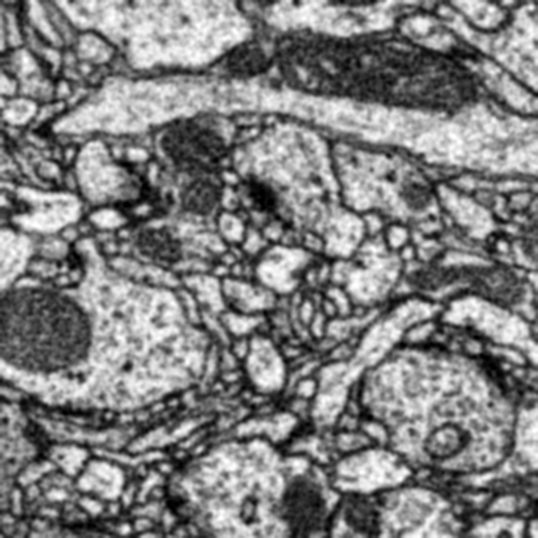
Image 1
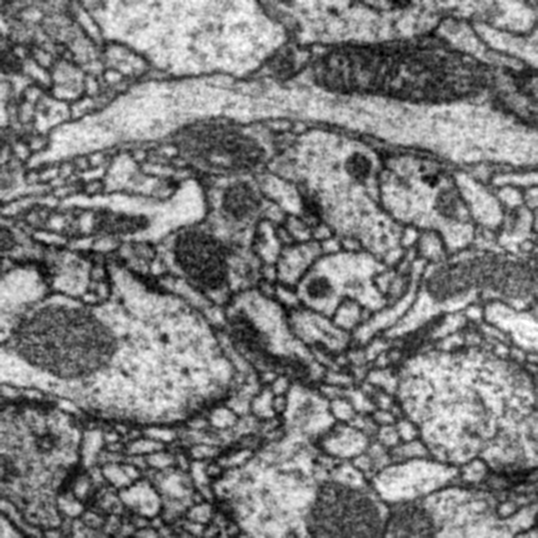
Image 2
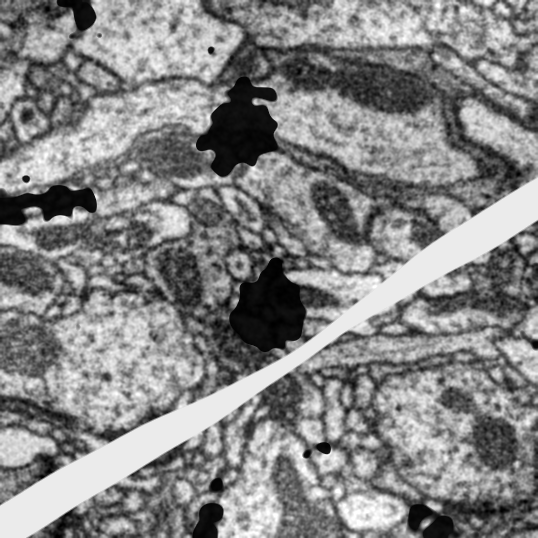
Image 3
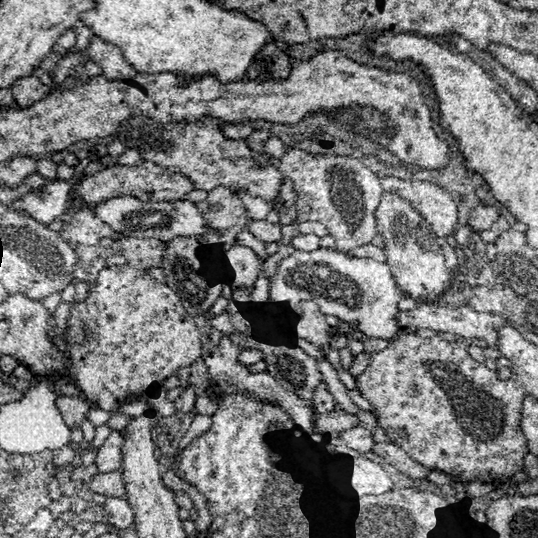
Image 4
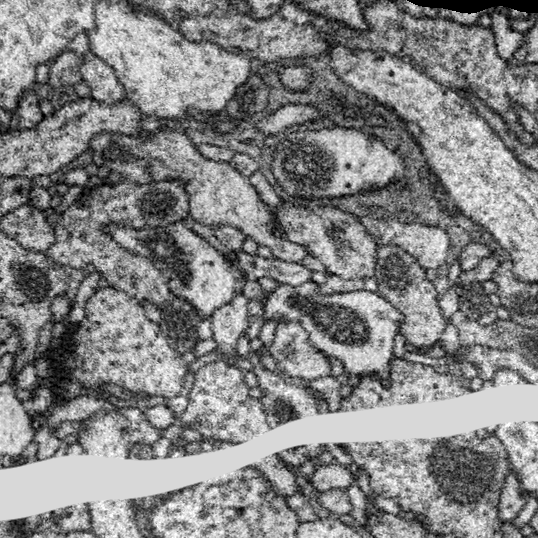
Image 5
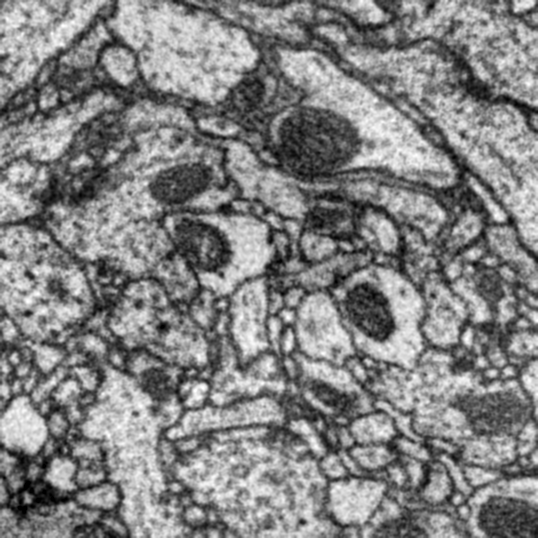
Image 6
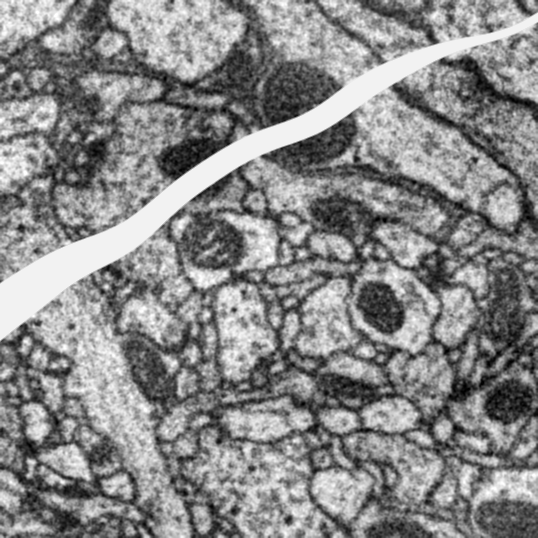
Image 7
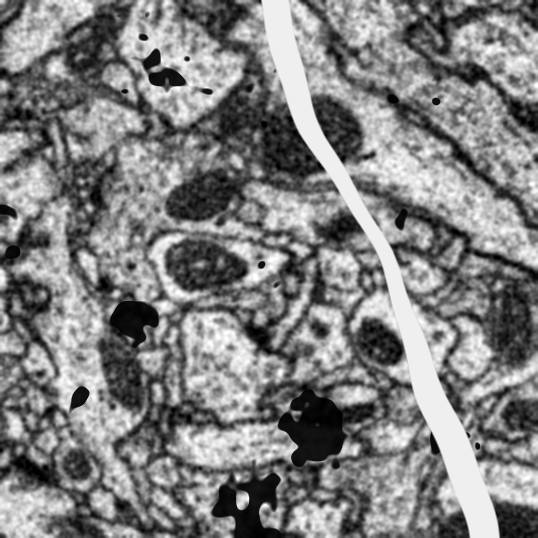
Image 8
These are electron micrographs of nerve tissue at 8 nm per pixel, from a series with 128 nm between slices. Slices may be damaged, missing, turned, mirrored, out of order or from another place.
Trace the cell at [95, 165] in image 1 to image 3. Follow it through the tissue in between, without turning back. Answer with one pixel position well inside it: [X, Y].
[106, 202]

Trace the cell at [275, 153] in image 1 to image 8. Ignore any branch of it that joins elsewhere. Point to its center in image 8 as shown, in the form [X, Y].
[416, 274]

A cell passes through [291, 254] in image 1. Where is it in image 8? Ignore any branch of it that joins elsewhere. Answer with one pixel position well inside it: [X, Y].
[386, 338]

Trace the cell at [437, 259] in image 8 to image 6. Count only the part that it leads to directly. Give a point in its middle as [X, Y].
[470, 225]

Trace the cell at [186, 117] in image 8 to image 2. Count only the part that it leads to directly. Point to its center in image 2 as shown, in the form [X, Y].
[182, 25]

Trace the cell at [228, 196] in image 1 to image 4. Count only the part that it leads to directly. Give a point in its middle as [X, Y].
[267, 233]

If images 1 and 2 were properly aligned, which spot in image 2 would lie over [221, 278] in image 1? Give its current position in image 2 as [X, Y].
[253, 289]

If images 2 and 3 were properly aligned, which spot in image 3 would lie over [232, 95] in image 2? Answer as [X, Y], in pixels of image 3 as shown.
[191, 101]

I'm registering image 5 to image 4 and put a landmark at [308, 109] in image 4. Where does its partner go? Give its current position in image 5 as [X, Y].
[291, 136]

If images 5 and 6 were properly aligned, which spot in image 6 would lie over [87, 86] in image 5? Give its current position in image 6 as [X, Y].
[100, 64]

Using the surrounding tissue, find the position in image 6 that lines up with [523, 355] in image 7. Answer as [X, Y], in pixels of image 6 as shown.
[519, 377]

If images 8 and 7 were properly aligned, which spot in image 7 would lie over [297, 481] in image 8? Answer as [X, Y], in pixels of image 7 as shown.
[317, 452]

